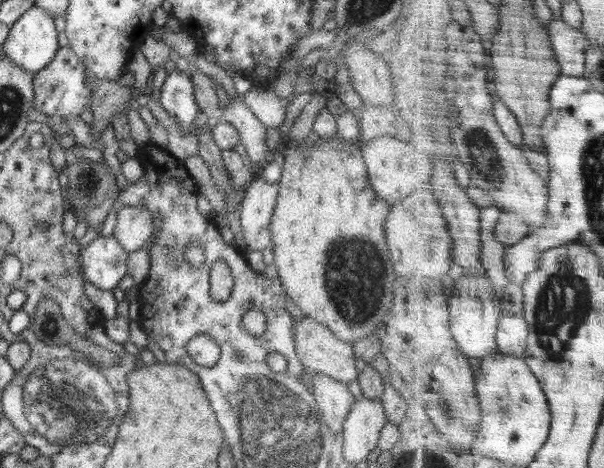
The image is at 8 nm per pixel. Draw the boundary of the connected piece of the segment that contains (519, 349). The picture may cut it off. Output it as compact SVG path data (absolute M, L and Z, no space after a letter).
M504 313L498 332L499 349L505 355L524 358L529 351L530 324L525 316Z

